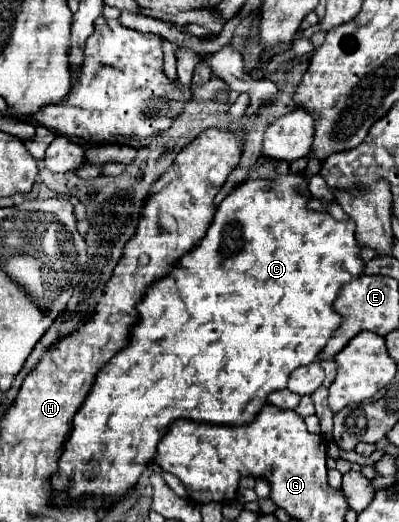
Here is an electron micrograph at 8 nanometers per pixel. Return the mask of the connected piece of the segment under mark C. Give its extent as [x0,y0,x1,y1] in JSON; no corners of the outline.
[54,173,364,503]

